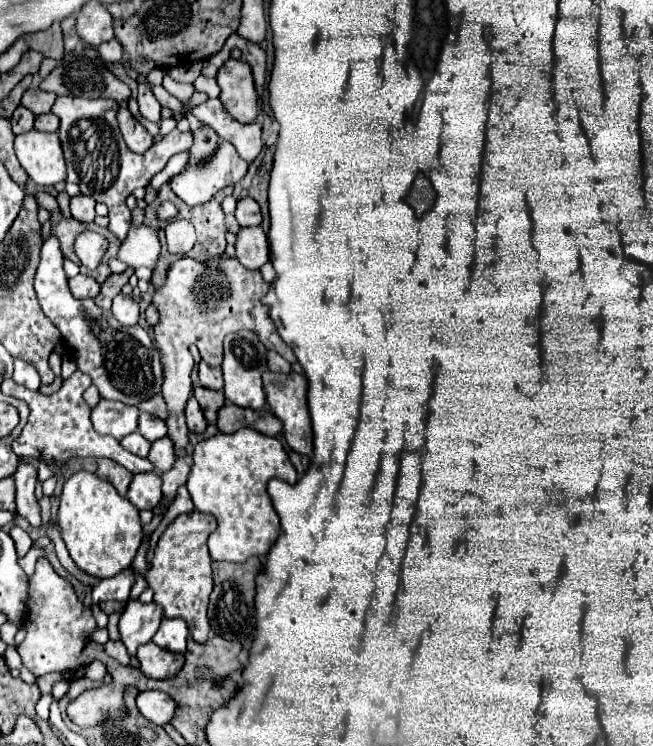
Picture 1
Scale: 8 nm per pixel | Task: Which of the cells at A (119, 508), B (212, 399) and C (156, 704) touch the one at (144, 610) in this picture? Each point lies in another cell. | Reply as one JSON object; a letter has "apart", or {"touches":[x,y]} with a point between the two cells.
{"A":"apart","B":"apart","C":"apart"}

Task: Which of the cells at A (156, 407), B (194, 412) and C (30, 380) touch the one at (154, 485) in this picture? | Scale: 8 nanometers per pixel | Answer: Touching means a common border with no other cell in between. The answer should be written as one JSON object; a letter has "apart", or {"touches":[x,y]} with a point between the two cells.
{"A":"apart","B":"apart","C":"apart"}

